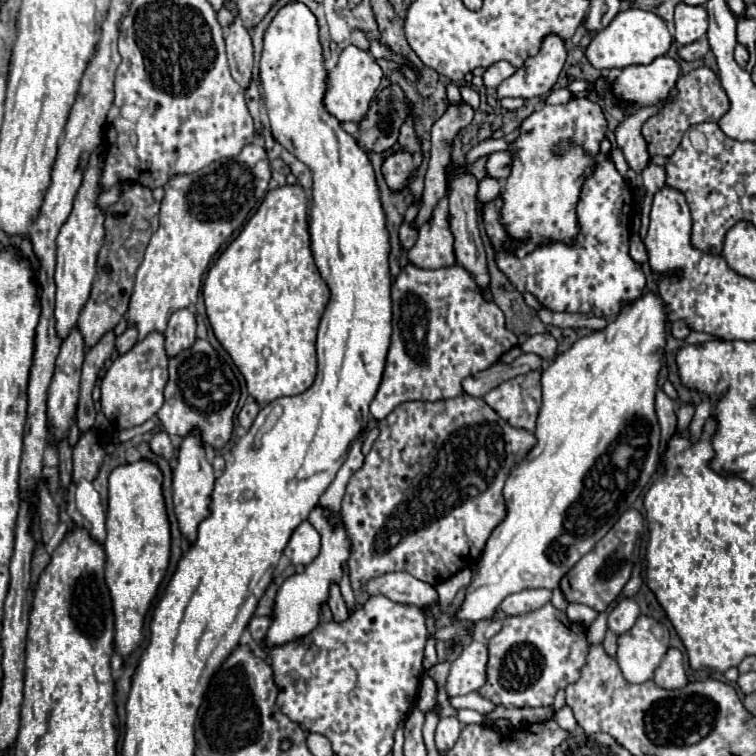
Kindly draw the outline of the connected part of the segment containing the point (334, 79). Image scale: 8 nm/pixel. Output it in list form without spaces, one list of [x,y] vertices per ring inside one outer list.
[[[348,45],[336,63],[334,69],[326,75],[326,91],[324,91],[324,109],[334,115],[338,121],[360,121],[366,115],[366,109],[380,87],[382,69],[376,65],[374,57],[354,45]]]

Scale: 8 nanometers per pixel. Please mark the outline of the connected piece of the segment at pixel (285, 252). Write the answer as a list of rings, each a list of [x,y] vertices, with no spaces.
[[[284,185],[266,193],[254,217],[210,267],[204,281],[208,321],[218,343],[246,379],[248,393],[266,405],[278,397],[304,393],[316,377],[316,329],[328,305],[330,289],[322,281],[310,251],[308,199],[300,185]]]

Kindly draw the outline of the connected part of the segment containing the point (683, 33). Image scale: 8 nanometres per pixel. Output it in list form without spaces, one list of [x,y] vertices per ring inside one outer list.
[[[680,3],[674,11],[674,39],[678,45],[690,45],[706,35],[708,13],[704,7]]]

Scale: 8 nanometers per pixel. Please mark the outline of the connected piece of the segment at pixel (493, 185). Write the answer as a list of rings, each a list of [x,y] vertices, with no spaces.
[[[488,177],[482,179],[478,183],[478,191],[476,191],[476,201],[480,205],[486,205],[490,201],[494,201],[500,195],[500,183],[498,181],[490,181]]]

